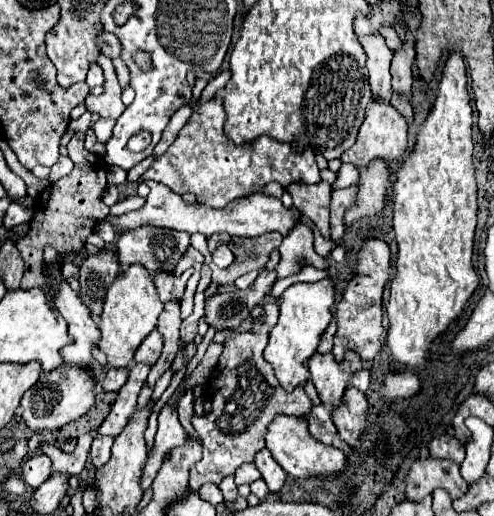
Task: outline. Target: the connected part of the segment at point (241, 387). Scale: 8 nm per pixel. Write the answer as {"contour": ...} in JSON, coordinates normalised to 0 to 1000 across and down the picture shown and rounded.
{"contour":[[[536,576],[536,634],[524,645],[508,641],[504,626],[472,638],[464,657],[455,661],[455,680],[439,715],[427,723],[419,742],[419,769],[427,777],[427,797],[395,808],[391,828],[399,843],[411,851],[411,890],[391,901],[383,944],[403,952],[415,936],[443,940],[455,924],[472,921],[488,897],[504,897],[516,890],[520,874],[536,870],[536,843],[549,816],[561,804],[601,804],[621,808],[634,793],[634,777],[613,758],[613,750],[597,750],[597,758],[577,758],[545,700],[532,692],[532,676],[540,669],[545,638],[557,630],[565,614],[565,595],[557,576]]]}

